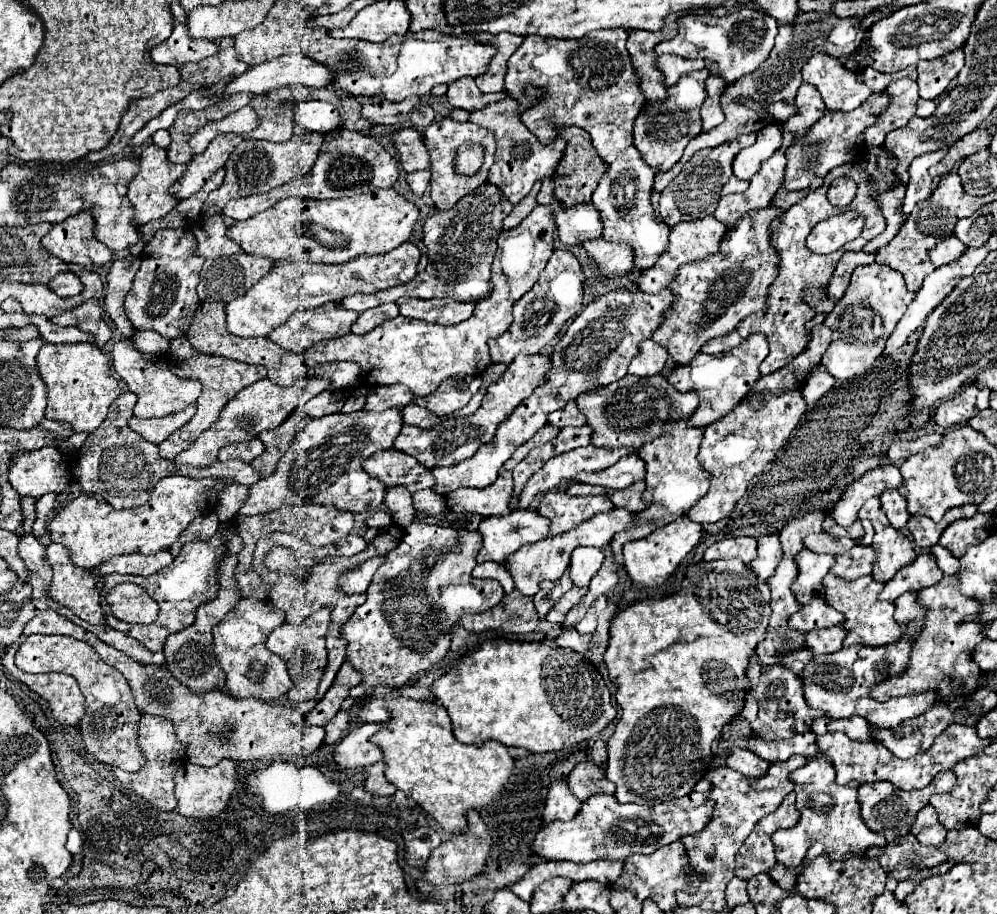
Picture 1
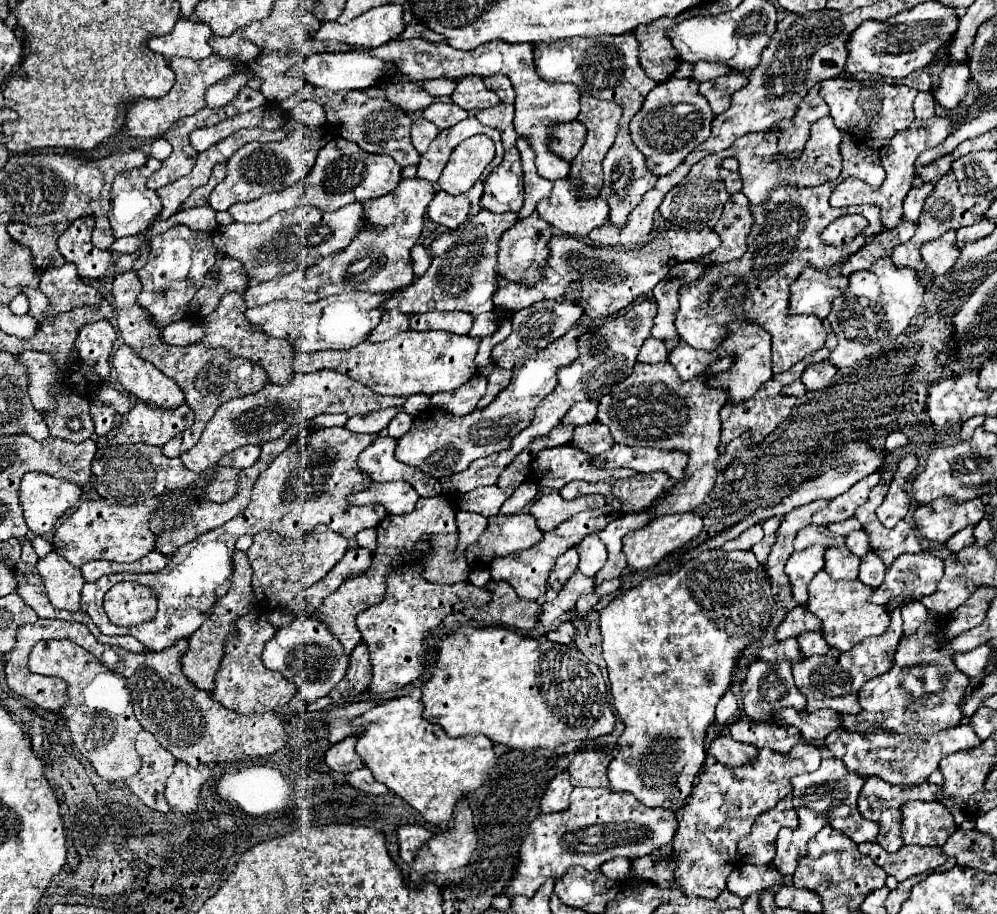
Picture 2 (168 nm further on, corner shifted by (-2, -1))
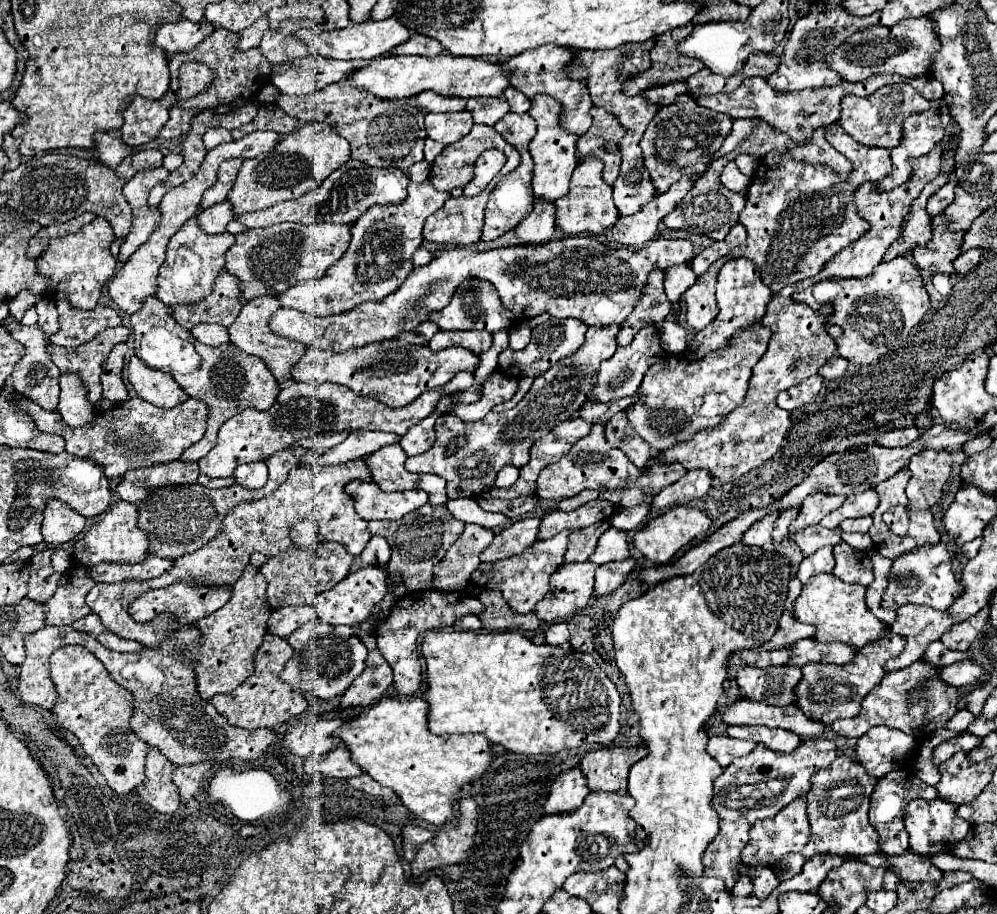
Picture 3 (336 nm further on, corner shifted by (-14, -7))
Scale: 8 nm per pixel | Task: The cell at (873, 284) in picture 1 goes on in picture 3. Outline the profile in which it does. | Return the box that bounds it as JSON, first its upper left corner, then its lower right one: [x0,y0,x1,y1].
[795,256,929,364]

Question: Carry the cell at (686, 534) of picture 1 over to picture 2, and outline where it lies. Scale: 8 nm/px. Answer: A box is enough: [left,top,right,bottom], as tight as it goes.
[623,512,703,572]

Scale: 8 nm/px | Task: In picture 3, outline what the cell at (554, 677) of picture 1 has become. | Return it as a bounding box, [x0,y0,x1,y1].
[421,632,619,754]

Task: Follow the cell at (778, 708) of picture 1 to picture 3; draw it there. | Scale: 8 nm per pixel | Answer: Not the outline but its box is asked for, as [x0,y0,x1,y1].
[735,666,801,706]

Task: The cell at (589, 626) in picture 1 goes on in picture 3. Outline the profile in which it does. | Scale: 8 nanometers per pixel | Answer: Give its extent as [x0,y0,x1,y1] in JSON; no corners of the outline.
[595,558,635,596]

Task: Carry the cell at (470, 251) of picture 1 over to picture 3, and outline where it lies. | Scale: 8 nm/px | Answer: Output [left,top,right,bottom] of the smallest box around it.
[431,282,515,334]

